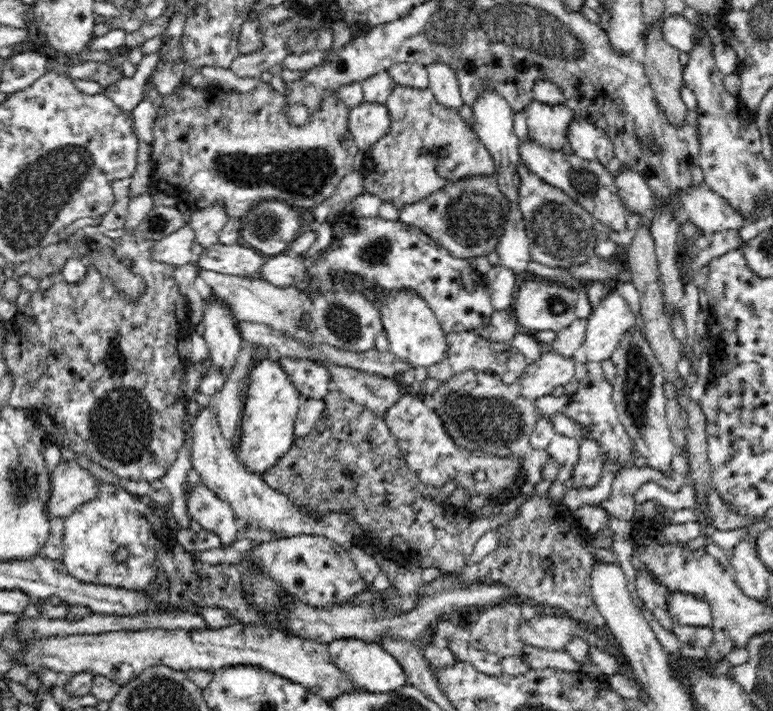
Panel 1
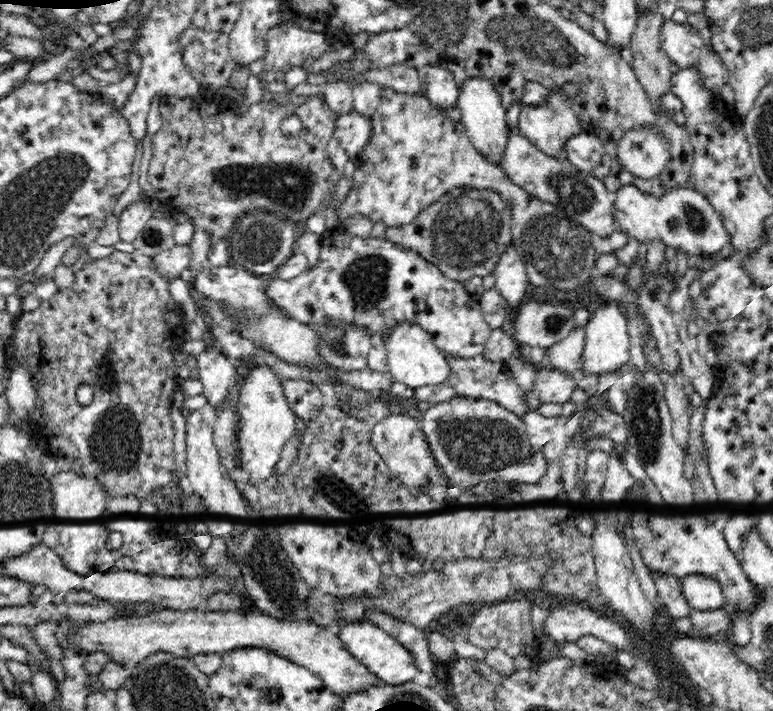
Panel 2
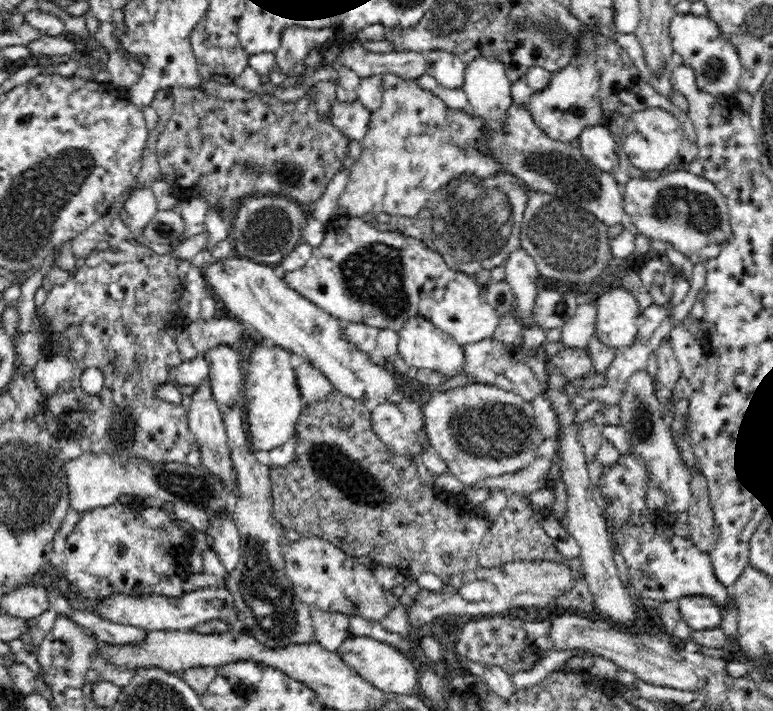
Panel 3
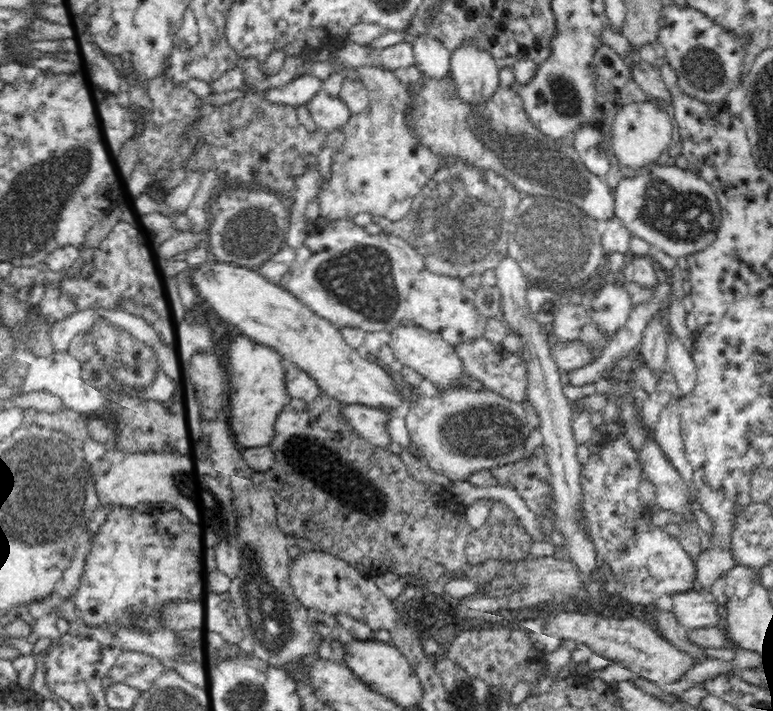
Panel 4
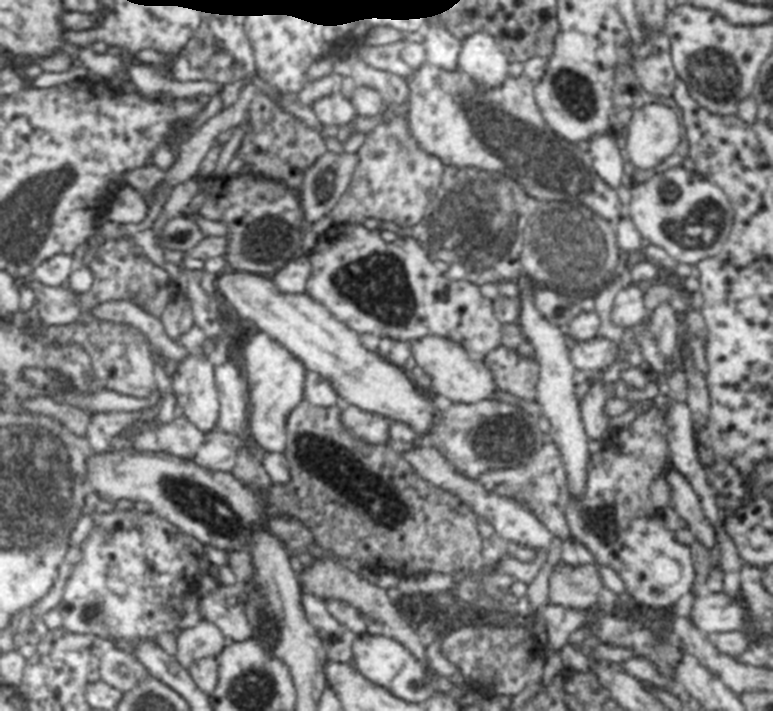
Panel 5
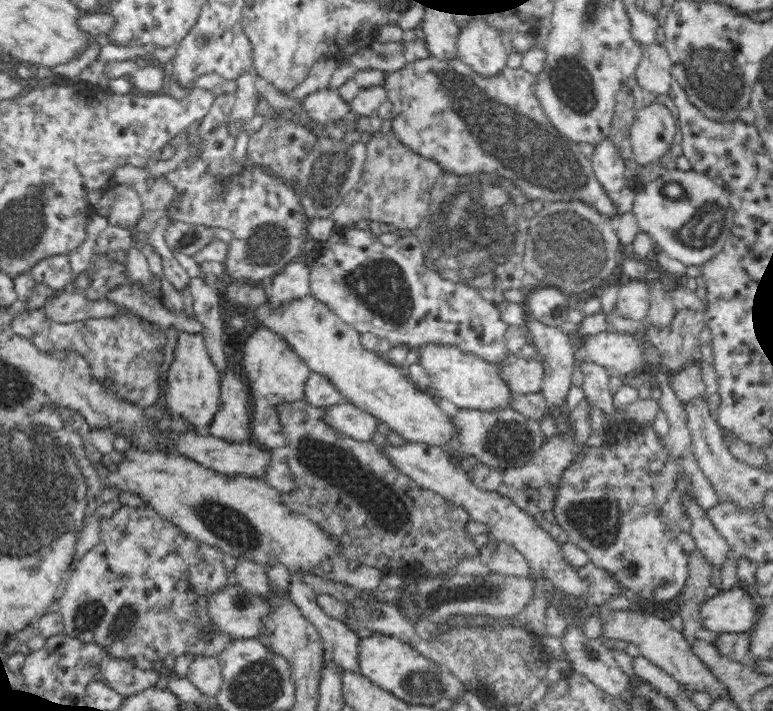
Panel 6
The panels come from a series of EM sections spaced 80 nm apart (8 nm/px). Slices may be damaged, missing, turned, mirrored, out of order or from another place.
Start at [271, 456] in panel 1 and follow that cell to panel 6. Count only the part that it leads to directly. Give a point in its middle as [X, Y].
[278, 377]

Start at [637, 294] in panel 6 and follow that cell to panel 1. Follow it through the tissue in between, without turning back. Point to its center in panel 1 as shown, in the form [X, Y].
[614, 320]

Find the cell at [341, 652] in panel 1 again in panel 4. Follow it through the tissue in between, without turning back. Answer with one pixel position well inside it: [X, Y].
[382, 667]

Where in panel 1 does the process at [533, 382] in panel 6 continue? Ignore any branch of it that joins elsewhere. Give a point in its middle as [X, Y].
[470, 353]

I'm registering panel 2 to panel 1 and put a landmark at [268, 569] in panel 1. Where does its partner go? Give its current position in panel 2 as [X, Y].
[275, 549]

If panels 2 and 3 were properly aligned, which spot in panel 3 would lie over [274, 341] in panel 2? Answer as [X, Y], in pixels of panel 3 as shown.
[281, 324]

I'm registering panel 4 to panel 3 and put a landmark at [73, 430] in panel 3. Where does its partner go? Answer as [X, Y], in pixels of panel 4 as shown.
[92, 431]

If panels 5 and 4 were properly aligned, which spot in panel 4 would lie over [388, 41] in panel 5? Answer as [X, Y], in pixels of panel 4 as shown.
[375, 38]

